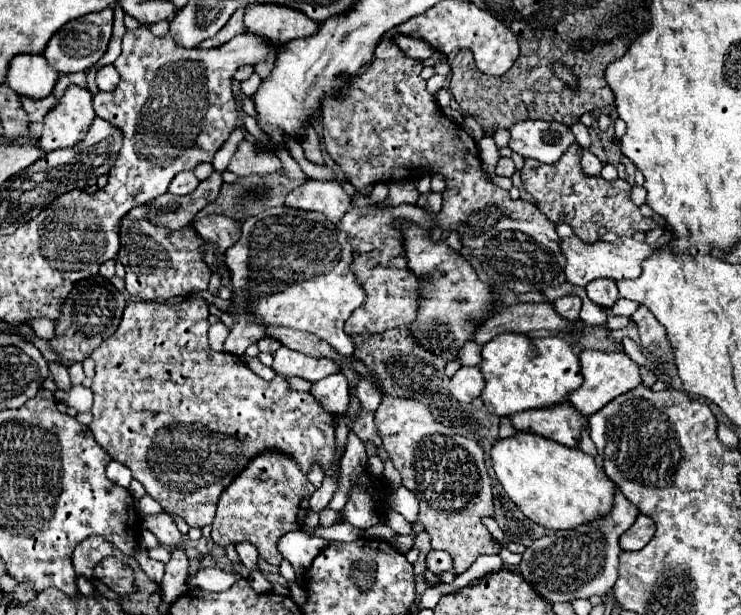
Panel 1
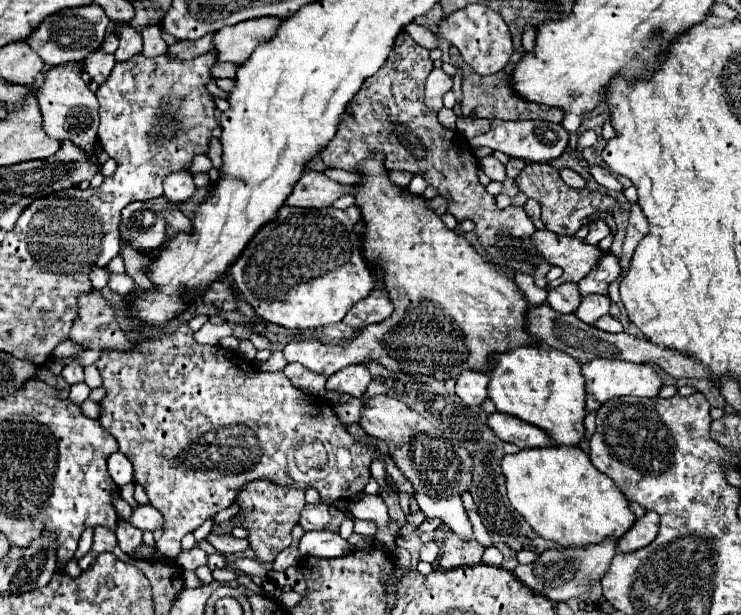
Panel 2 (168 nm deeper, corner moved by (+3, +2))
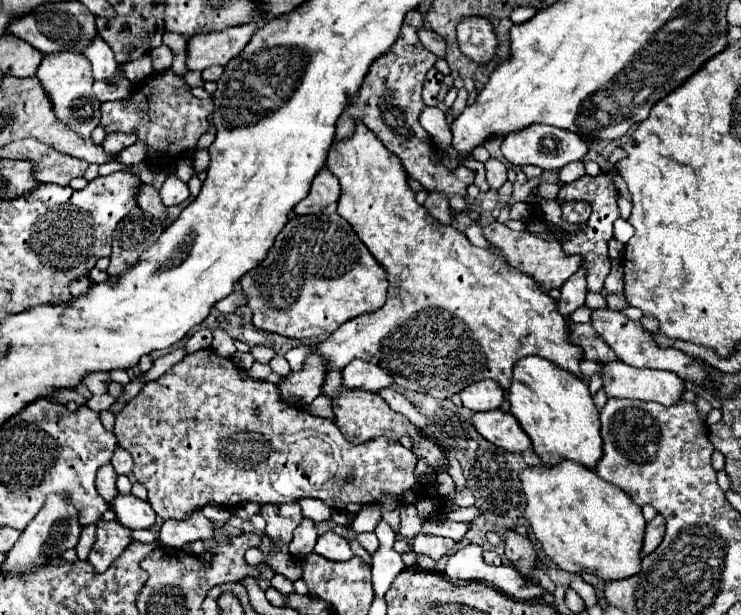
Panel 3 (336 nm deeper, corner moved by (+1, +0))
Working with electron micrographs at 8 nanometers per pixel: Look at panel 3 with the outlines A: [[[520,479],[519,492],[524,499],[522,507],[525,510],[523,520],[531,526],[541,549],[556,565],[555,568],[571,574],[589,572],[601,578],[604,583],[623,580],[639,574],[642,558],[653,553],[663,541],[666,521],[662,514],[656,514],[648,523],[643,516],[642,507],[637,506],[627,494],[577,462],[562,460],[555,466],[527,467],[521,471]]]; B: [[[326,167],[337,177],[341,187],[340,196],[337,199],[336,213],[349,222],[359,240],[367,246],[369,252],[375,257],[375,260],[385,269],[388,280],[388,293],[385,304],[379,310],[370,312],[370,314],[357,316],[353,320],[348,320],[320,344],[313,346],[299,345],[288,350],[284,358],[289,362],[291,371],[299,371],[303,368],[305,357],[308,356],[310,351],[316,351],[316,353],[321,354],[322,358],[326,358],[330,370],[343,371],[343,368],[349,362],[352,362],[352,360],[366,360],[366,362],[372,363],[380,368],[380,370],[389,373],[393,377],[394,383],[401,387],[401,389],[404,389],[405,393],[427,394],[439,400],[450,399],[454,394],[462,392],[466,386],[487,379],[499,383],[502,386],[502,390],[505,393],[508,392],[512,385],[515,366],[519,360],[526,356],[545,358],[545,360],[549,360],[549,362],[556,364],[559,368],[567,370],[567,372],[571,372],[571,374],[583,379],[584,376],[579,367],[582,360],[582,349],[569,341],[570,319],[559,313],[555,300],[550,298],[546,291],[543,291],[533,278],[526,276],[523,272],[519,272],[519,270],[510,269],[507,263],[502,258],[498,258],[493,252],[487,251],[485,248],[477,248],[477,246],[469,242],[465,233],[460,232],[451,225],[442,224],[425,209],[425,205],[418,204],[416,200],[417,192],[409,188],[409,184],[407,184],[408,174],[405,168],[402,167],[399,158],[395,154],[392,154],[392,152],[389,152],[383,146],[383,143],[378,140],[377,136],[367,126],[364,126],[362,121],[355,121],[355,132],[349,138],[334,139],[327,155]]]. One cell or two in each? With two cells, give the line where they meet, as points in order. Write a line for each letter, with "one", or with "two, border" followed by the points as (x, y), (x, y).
A: two, border (648, 523), (645, 526), (643, 544), (640, 549), (642, 557)
B: one

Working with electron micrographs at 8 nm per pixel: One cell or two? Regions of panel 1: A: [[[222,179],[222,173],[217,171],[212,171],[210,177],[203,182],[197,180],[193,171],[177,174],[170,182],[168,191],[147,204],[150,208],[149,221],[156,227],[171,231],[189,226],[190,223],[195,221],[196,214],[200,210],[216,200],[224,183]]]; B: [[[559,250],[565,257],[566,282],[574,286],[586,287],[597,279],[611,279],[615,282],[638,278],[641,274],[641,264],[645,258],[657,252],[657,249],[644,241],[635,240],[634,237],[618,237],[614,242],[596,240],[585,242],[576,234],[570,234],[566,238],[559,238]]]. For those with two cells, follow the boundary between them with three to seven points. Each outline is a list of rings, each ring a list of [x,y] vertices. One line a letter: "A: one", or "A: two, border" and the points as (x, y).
A: two, border (199, 182), (195, 189), (186, 195), (176, 195), (168, 191)
B: one

